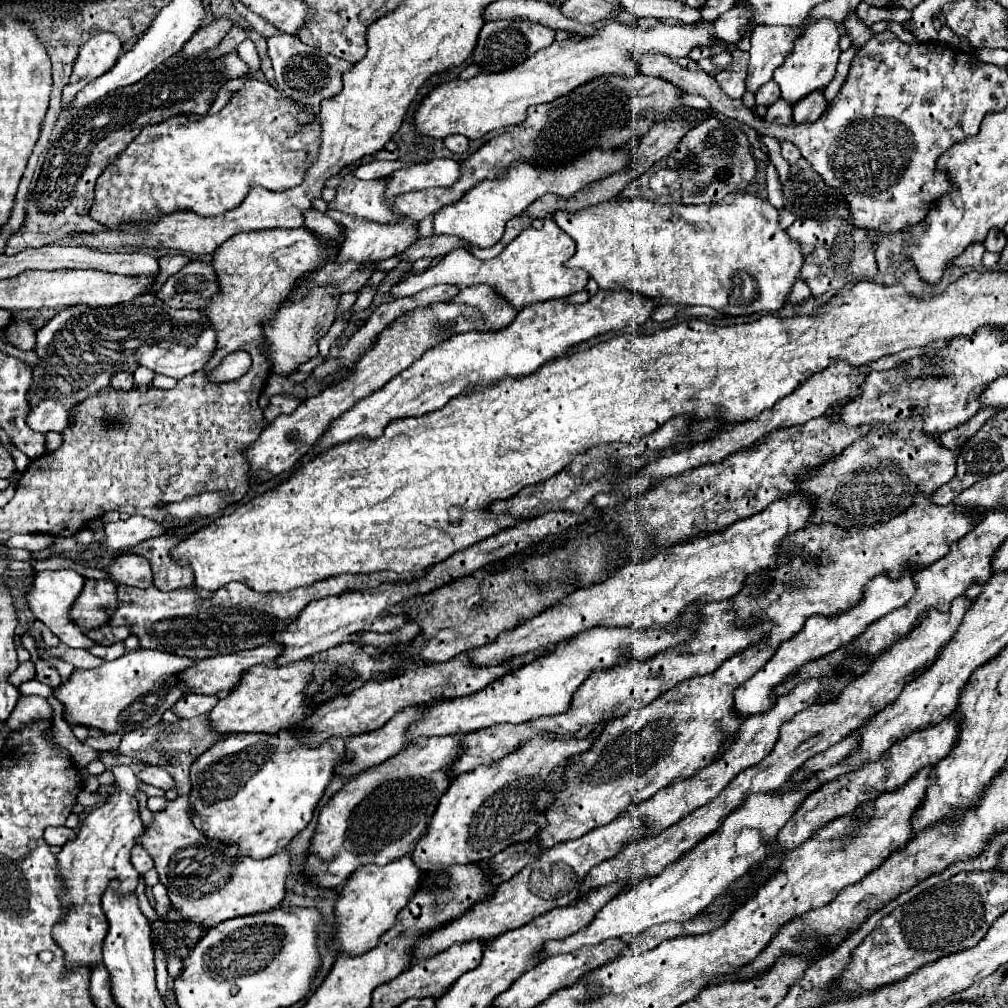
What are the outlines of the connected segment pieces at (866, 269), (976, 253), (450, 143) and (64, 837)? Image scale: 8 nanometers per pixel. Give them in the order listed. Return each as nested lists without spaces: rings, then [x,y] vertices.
[[[797,219],[787,229],[789,239],[795,239],[801,245],[801,253],[805,255],[805,265],[799,271],[799,279],[805,281],[813,293],[813,297],[819,297],[827,291],[839,289],[841,285],[847,285],[861,279],[873,279],[877,275],[877,261],[875,261],[875,249],[877,243],[871,239],[871,231],[863,231],[849,223],[847,219]]]
[[[973,243],[971,247],[967,247],[953,263],[957,267],[971,267],[971,269],[981,269],[981,257],[985,253],[983,243]]]
[[[451,135],[445,139],[445,147],[451,153],[465,153],[467,151],[467,137],[463,135]]]
[[[47,827],[45,841],[47,845],[65,845],[67,841],[75,839],[75,831],[69,827]]]

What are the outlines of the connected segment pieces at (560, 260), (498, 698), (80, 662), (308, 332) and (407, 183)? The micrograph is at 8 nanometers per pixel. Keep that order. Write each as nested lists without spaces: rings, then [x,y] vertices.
[[[545,217],[541,231],[533,227],[521,231],[495,259],[481,261],[481,259],[475,259],[465,249],[455,249],[447,253],[435,267],[429,267],[423,273],[411,275],[399,285],[395,285],[391,293],[397,297],[409,297],[431,285],[439,285],[439,283],[449,283],[457,287],[471,287],[471,285],[487,283],[487,285],[493,285],[515,309],[523,309],[533,303],[563,299],[573,293],[585,291],[589,275],[585,271],[565,269],[565,261],[573,257],[573,253],[575,253],[575,241],[565,231],[561,231],[561,227],[553,219]]]
[[[595,627],[595,629],[589,629],[585,633],[579,633],[577,637],[565,641],[563,645],[559,645],[551,655],[545,655],[533,663],[527,663],[527,667],[521,667],[519,671],[513,671],[511,675],[507,675],[505,679],[497,679],[495,683],[487,685],[483,691],[477,691],[477,693],[471,693],[467,697],[457,697],[457,699],[447,699],[447,701],[437,701],[435,705],[429,707],[427,715],[419,721],[419,723],[413,723],[411,727],[411,737],[417,739],[417,737],[433,737],[433,735],[451,735],[451,733],[471,733],[471,731],[477,731],[477,729],[485,729],[485,727],[493,727],[493,725],[499,725],[499,723],[525,723],[525,721],[531,721],[535,717],[547,717],[547,715],[559,715],[563,711],[567,711],[571,707],[571,699],[575,695],[575,691],[583,685],[583,681],[593,673],[593,671],[605,671],[605,669],[611,669],[615,667],[621,659],[629,657],[629,659],[637,659],[637,661],[647,661],[651,659],[653,655],[657,655],[659,651],[665,651],[667,647],[675,647],[675,643],[683,643],[689,639],[689,635],[693,635],[695,629],[691,627],[683,627],[679,631],[657,631],[657,629],[651,629],[651,631],[637,631],[637,629],[631,629],[631,627],[613,627],[613,629],[607,629],[607,627]]]
[[[59,643],[57,647],[47,647],[47,651],[49,655],[71,663],[75,669],[93,669],[105,663],[101,657],[91,655],[87,649],[73,649],[73,647],[67,647],[65,643]]]
[[[315,287],[311,295],[299,303],[285,301],[277,315],[263,325],[265,337],[269,341],[267,355],[273,363],[273,371],[277,375],[289,375],[293,369],[297,369],[301,363],[305,363],[309,357],[317,355],[317,339],[327,333],[327,329],[335,321],[335,309],[337,309],[339,295],[333,287]]]
[[[433,159],[399,169],[389,175],[387,197],[429,187],[451,187],[459,179],[459,163],[455,159]]]

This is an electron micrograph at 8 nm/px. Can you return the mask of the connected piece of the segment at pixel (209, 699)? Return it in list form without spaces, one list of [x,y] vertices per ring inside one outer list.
[[[191,693],[191,695],[185,695],[183,699],[179,699],[179,703],[175,703],[175,707],[171,707],[171,711],[181,719],[191,719],[191,717],[211,711],[215,705],[217,705],[215,695]]]

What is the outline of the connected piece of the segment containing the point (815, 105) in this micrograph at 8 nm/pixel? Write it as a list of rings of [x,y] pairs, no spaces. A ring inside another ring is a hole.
[[[813,91],[811,95],[807,95],[807,99],[799,99],[799,103],[793,105],[793,121],[815,123],[815,119],[821,117],[825,107],[827,107],[827,101],[823,97],[823,91]]]

